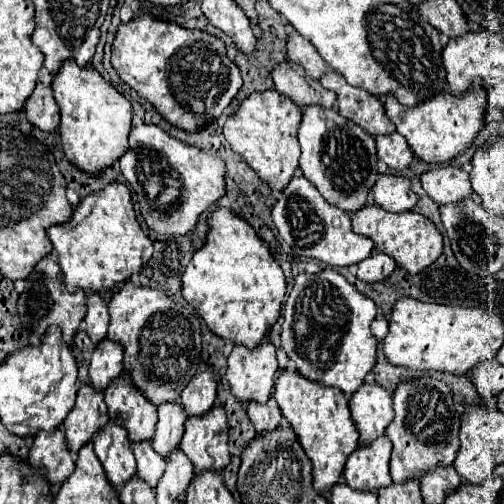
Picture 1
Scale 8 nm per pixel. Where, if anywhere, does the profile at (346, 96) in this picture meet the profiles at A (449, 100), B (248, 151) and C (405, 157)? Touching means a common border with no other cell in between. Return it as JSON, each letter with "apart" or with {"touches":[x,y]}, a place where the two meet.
{"A":{"touches":[388,116]},"B":"apart","C":{"touches":[384,133]}}

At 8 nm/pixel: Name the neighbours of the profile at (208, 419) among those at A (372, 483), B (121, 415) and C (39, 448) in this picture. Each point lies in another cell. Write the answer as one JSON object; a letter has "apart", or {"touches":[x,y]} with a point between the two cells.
{"A":"apart","B":"apart","C":"apart"}

